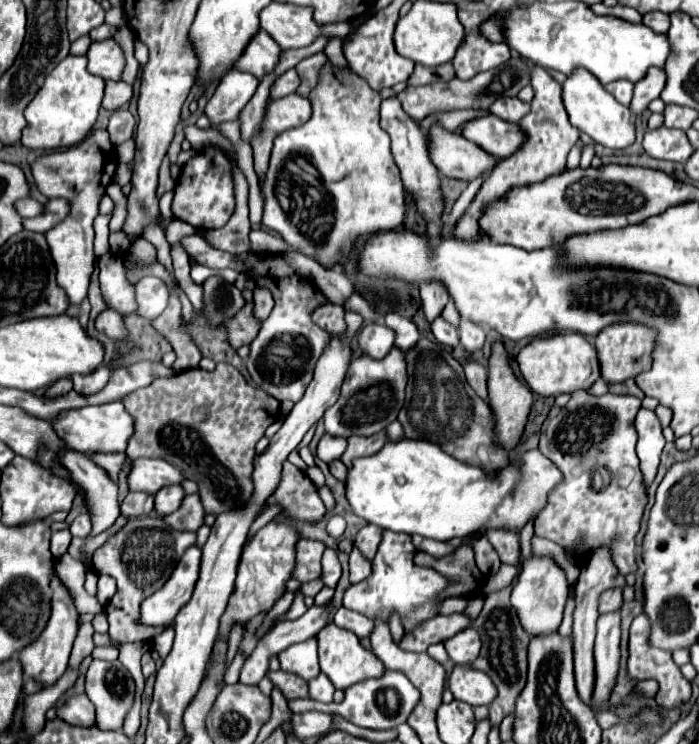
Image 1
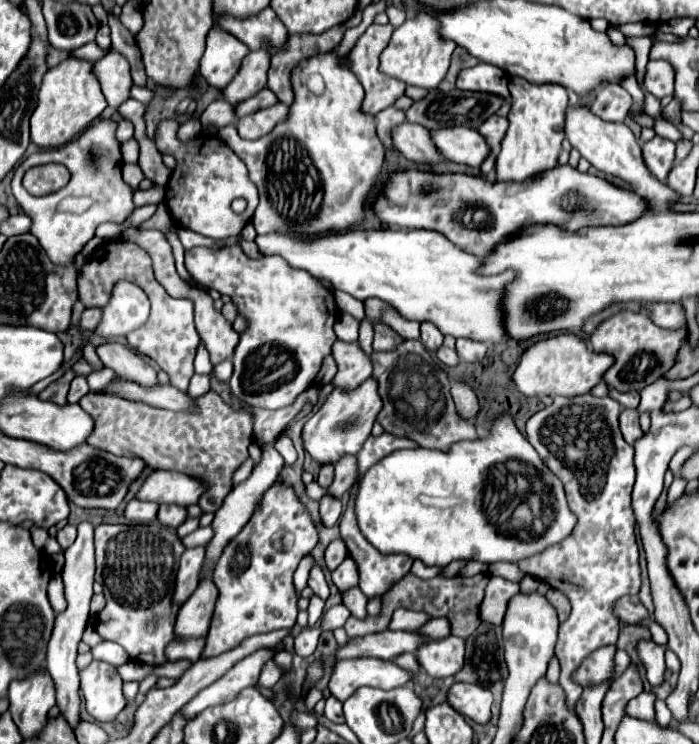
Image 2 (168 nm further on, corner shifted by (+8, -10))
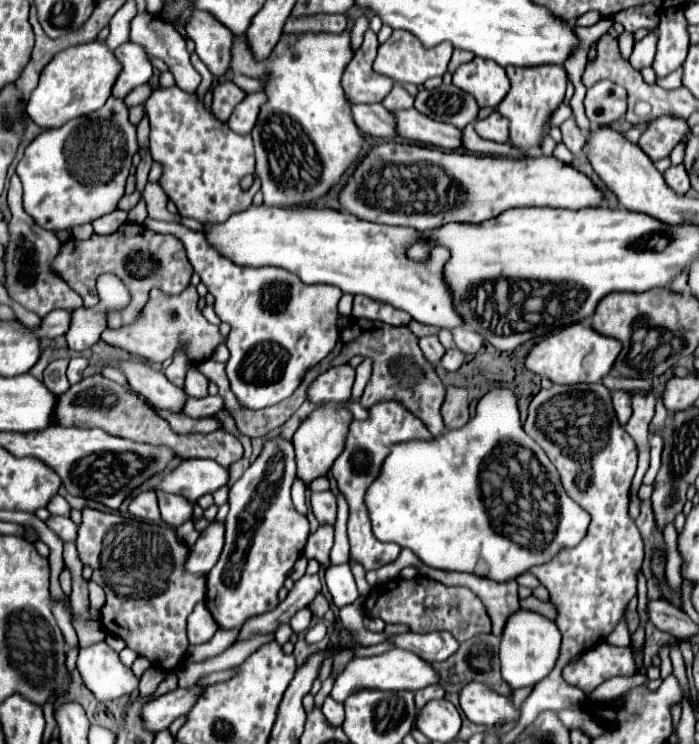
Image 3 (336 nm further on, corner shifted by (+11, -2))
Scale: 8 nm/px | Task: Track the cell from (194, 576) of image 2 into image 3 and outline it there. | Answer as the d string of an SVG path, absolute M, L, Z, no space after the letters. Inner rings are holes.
M212 522L200 534L196 544L190 548L184 570L190 574L208 574L208 570L212 570L212 566L218 562L222 544L224 544L224 524Z

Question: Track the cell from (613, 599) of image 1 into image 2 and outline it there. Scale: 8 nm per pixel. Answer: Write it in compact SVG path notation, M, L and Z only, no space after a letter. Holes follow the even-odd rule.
M625 596L625 598L621 598L617 602L617 606L615 606L615 614L621 620L629 622L629 624L639 624L645 618L651 618L649 612L647 612L647 608L639 602L637 596Z

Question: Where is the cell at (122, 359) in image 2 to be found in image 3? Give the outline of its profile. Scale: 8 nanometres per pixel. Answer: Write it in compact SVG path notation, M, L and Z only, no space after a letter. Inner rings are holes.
M110 360L108 366L122 370L128 384L138 394L148 398L148 402L152 402L154 406L182 412L186 392L182 388L172 386L172 382L168 382L168 378L162 372L152 370L142 360Z

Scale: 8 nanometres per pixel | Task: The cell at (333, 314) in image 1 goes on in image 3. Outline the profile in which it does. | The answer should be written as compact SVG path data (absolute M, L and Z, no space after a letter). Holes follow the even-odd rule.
M350 364L332 366L310 384L308 400L316 404L348 400L352 384L354 384L354 368Z

